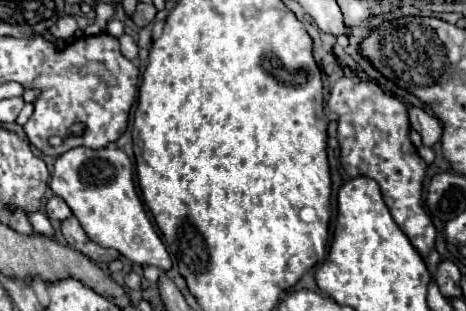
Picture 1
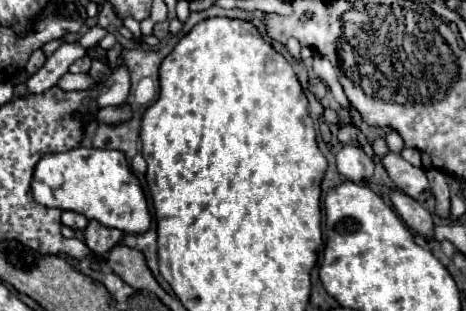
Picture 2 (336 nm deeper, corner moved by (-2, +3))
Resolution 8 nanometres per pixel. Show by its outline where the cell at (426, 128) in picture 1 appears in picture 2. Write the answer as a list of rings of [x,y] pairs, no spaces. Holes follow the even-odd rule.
[[[428,169],[426,175],[432,185],[432,193],[436,197],[436,215],[440,219],[448,219],[450,217],[450,189],[446,183],[446,175],[436,169]]]

